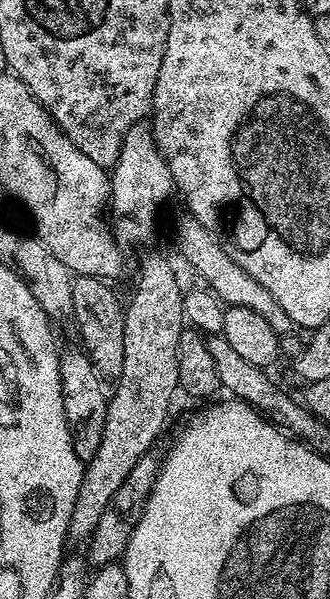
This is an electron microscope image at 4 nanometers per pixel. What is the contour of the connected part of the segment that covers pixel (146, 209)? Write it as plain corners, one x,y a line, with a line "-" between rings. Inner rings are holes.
150,122
135,123
121,141
115,166
110,168
111,198
109,211
119,220
114,220
115,238
120,244
147,243
155,231
155,214
167,194
172,194
173,184
167,162
163,160
159,146
155,143
155,132

